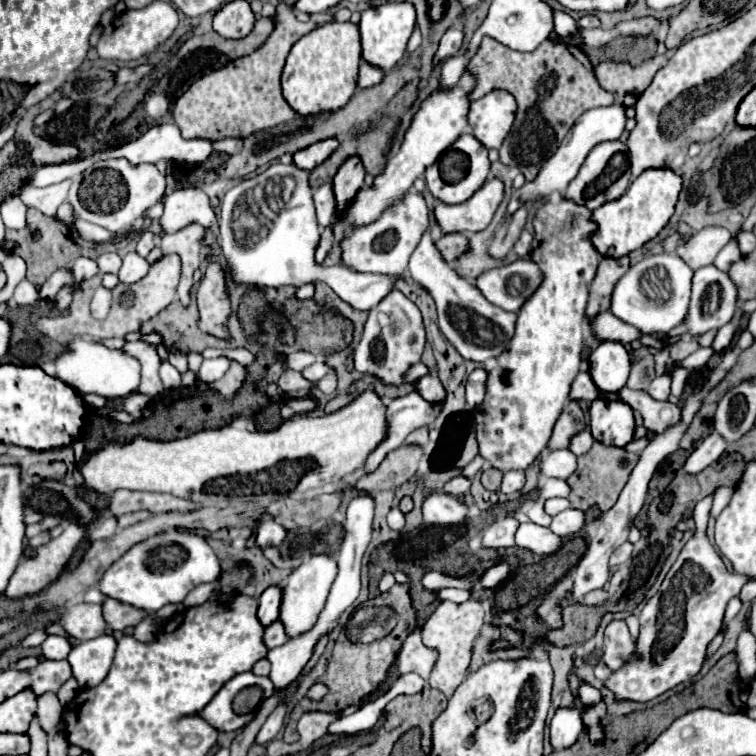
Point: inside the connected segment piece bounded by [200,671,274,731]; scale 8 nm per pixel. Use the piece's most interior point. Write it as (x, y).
(218, 712)

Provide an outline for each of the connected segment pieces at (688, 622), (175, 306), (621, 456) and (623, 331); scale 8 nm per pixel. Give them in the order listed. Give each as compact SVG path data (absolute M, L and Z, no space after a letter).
M712 495L704 497L694 507L696 535L684 545L678 561L668 571L662 589L646 603L640 613L640 635L636 641L642 661L626 663L614 671L606 681L606 687L616 693L618 699L650 701L664 691L692 679L706 655L708 643L716 637L722 627L724 609L732 597L736 597L748 577L730 573L706 539L706 523L712 507Z
M192 297L192 303L188 309L182 307L178 301L172 301L156 317L142 323L140 333L142 335L160 333L162 345L168 351L178 349L184 353L188 353L188 351L202 353L206 347L232 347L230 341L212 337L198 327L198 309L196 309L194 297Z
M598 441L592 445L590 453L578 457L578 469L568 479L568 485L572 489L572 493L570 493L572 505L580 507L580 509L590 509L592 505L596 505L600 511L608 511L616 503L618 493L624 487L624 485L620 485L620 461L626 463L626 461L632 461L632 459L628 459L624 449L606 447Z
M600 311L594 319L588 321L588 327L598 341L618 341L622 345L630 345L644 335L642 331L636 331L636 327L632 327L630 323L616 319L610 311Z

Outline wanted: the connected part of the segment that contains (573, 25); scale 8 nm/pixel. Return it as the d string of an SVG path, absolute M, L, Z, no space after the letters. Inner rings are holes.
M556 11L554 13L554 31L556 35L564 37L564 35L576 35L576 31L580 31L576 19L572 19L568 13L564 11Z

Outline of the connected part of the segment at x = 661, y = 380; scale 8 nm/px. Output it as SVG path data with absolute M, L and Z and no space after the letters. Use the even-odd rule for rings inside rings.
M665 373L651 382L647 392L658 401L666 401L671 393L670 386L671 377Z

